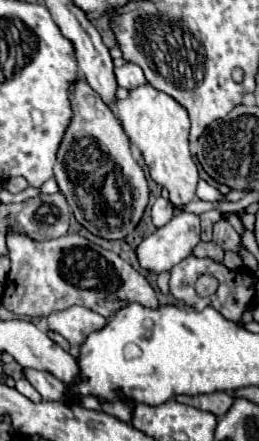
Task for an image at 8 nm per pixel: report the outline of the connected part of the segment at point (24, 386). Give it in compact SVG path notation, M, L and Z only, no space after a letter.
M22 377L22 379L16 381L16 389L18 389L24 397L28 397L30 401L34 401L34 403L36 403L36 401L42 401L42 399L38 397L38 391L30 385L30 381L28 381L26 377Z

